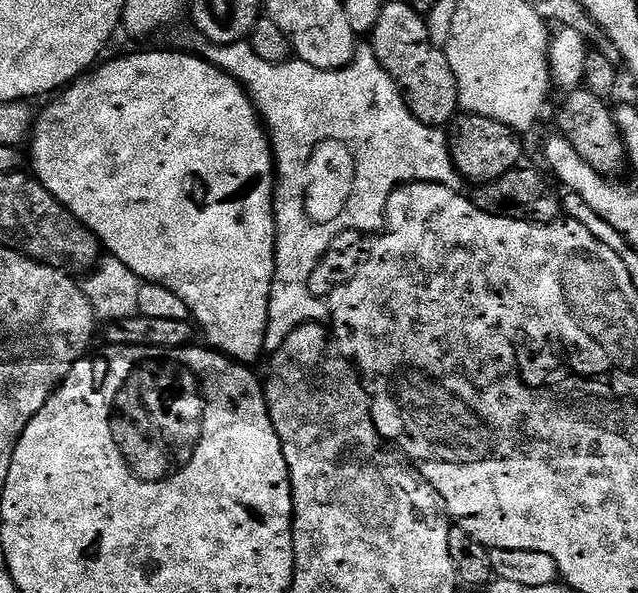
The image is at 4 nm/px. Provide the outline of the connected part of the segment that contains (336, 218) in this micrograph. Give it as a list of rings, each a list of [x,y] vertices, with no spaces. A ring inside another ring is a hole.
[[[197,35],[194,38],[192,48],[200,56],[241,82],[258,114],[263,115],[263,123],[271,138],[275,162],[273,212],[280,229],[277,259],[281,270],[274,277],[271,287],[265,347],[269,351],[280,349],[291,331],[300,325],[316,323],[326,304],[311,291],[310,270],[300,269],[293,265],[293,261],[306,257],[310,263],[319,262],[332,241],[349,230],[365,234],[384,230],[388,199],[398,186],[408,182],[433,182],[460,190],[463,178],[453,162],[446,130],[424,125],[409,110],[409,102],[398,87],[397,80],[382,67],[372,48],[358,48],[347,67],[320,69],[300,59],[277,61],[272,65],[267,58],[260,57],[245,39],[236,45],[213,45],[206,37]]]

